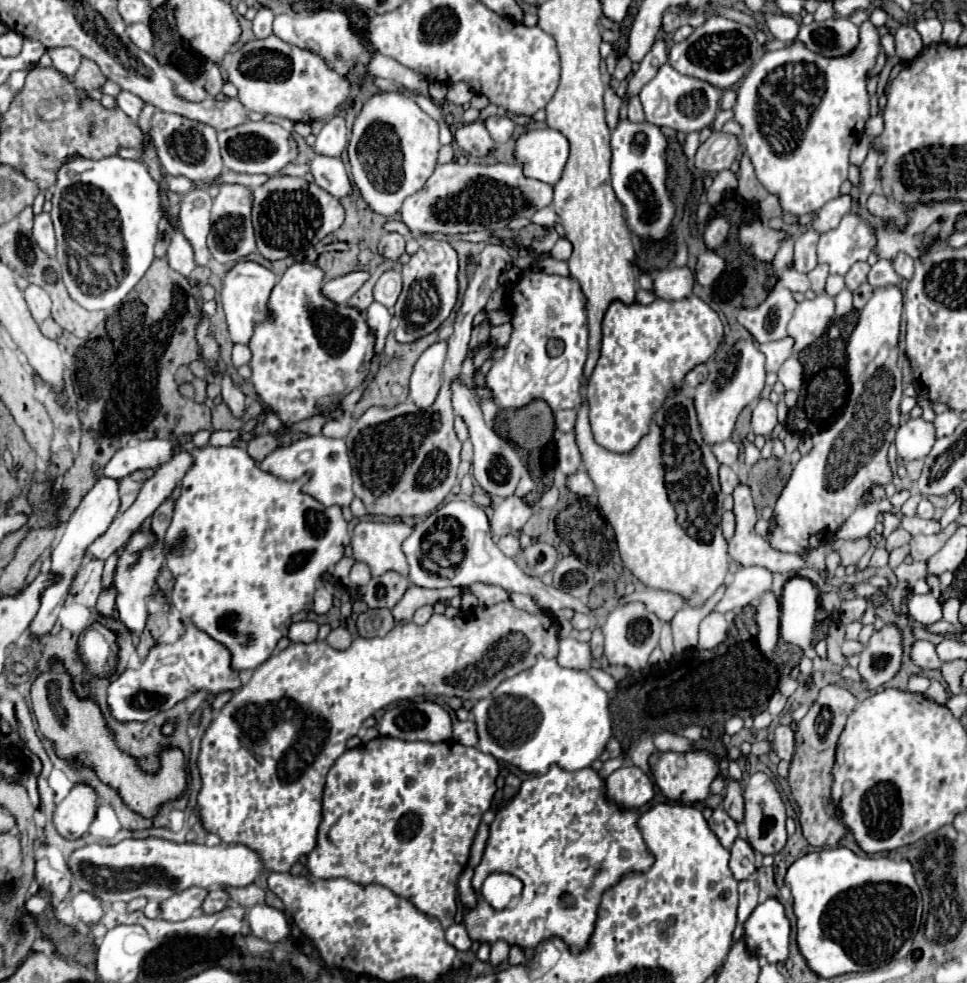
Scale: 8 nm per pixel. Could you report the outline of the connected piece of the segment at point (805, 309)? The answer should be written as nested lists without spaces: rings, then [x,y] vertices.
[[[821,293],[815,299],[801,301],[789,321],[789,337],[795,341],[793,353],[801,353],[807,345],[821,337],[833,315],[835,303],[827,293]]]

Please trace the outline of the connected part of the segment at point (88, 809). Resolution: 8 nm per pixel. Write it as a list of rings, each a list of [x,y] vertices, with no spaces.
[[[77,785],[71,793],[57,805],[53,823],[61,837],[79,839],[89,831],[91,821],[95,819],[97,795],[87,785]]]

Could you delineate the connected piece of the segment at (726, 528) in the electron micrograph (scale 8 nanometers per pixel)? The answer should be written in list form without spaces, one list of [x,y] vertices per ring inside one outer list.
[[[725,511],[721,525],[723,525],[723,535],[729,541],[733,537],[733,531],[735,531],[735,515],[731,511]]]

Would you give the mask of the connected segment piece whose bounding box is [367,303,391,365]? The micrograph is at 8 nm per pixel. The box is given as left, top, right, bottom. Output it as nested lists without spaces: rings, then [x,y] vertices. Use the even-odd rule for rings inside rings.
[[[373,303],[367,309],[367,325],[371,333],[375,333],[375,357],[371,359],[371,365],[377,365],[379,355],[383,353],[385,337],[389,333],[389,323],[391,323],[391,313],[381,303]]]

